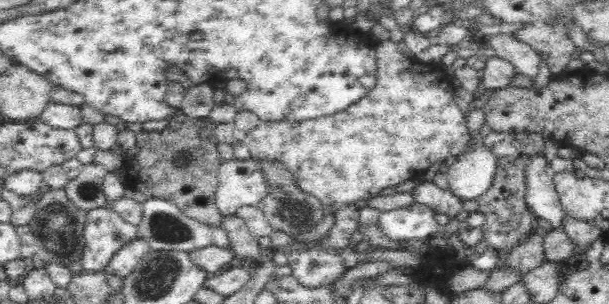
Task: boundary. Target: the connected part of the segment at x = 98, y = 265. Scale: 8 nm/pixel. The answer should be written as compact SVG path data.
M93 208L86 211L85 250L81 264L86 272L93 273L107 269L113 254L138 238L138 228L121 218L113 209Z

